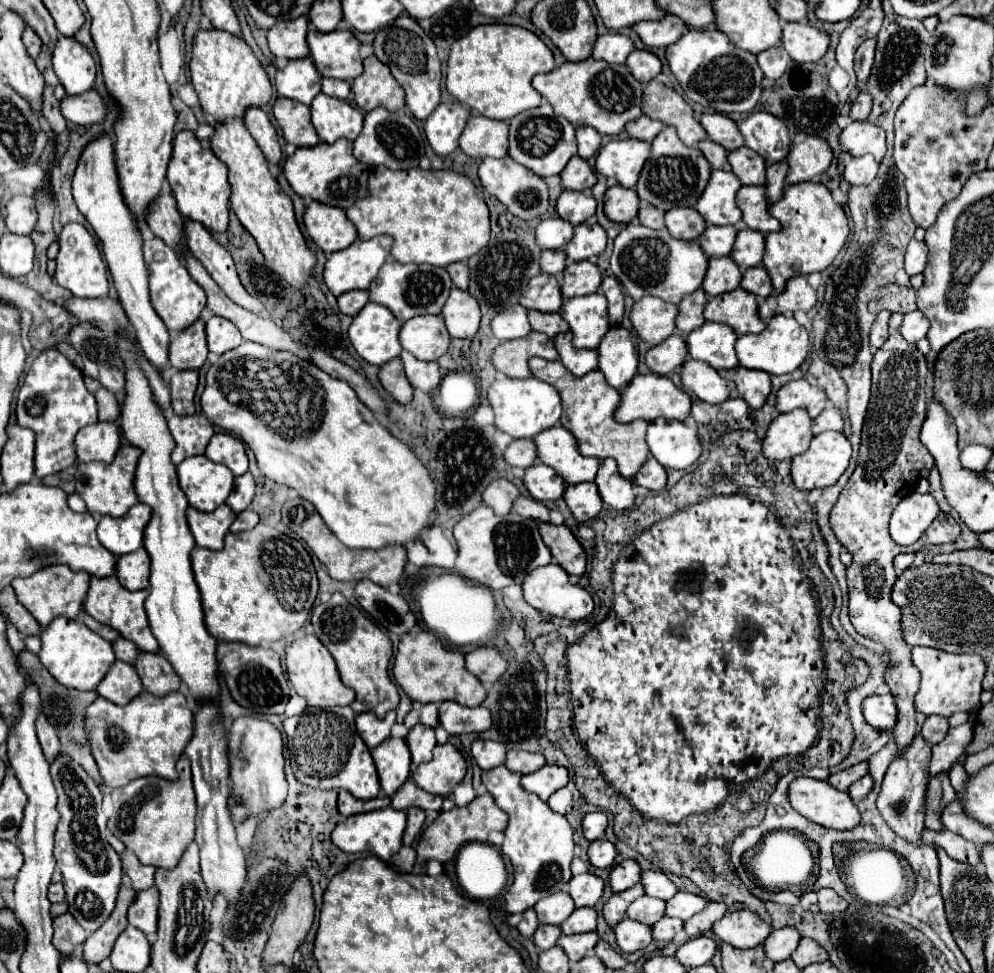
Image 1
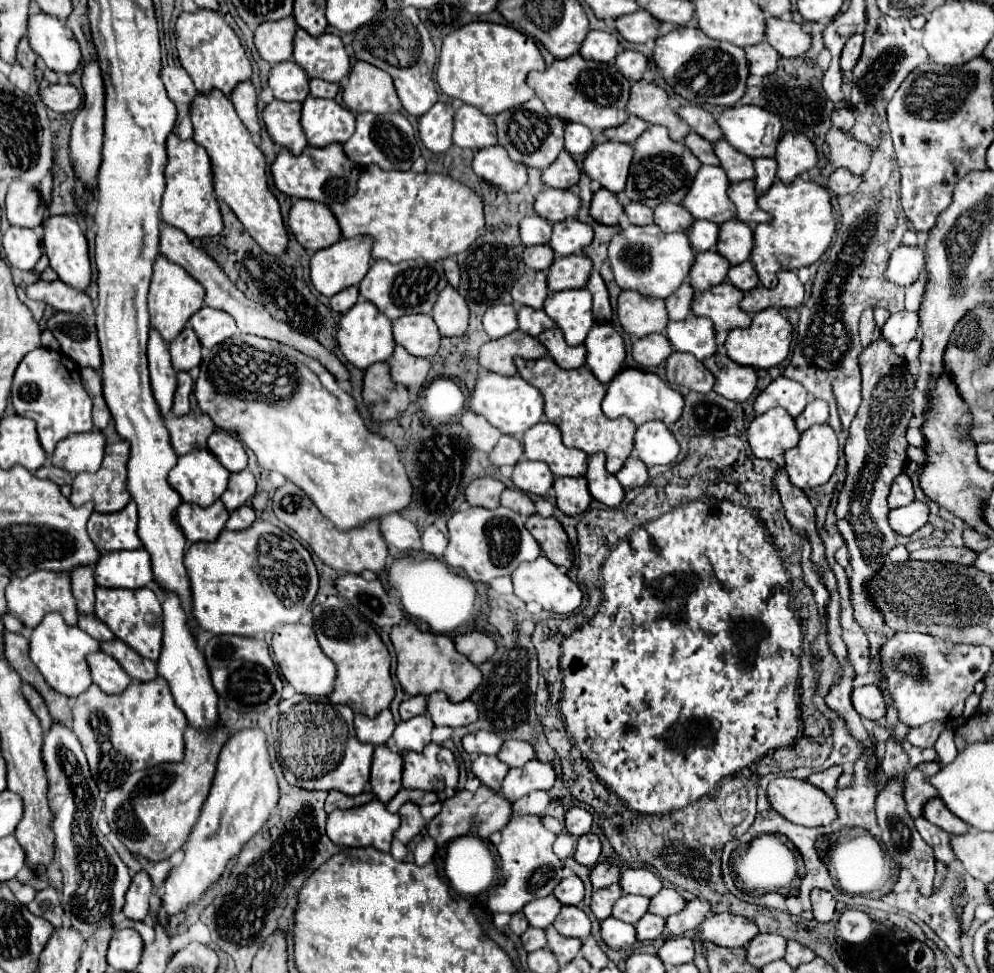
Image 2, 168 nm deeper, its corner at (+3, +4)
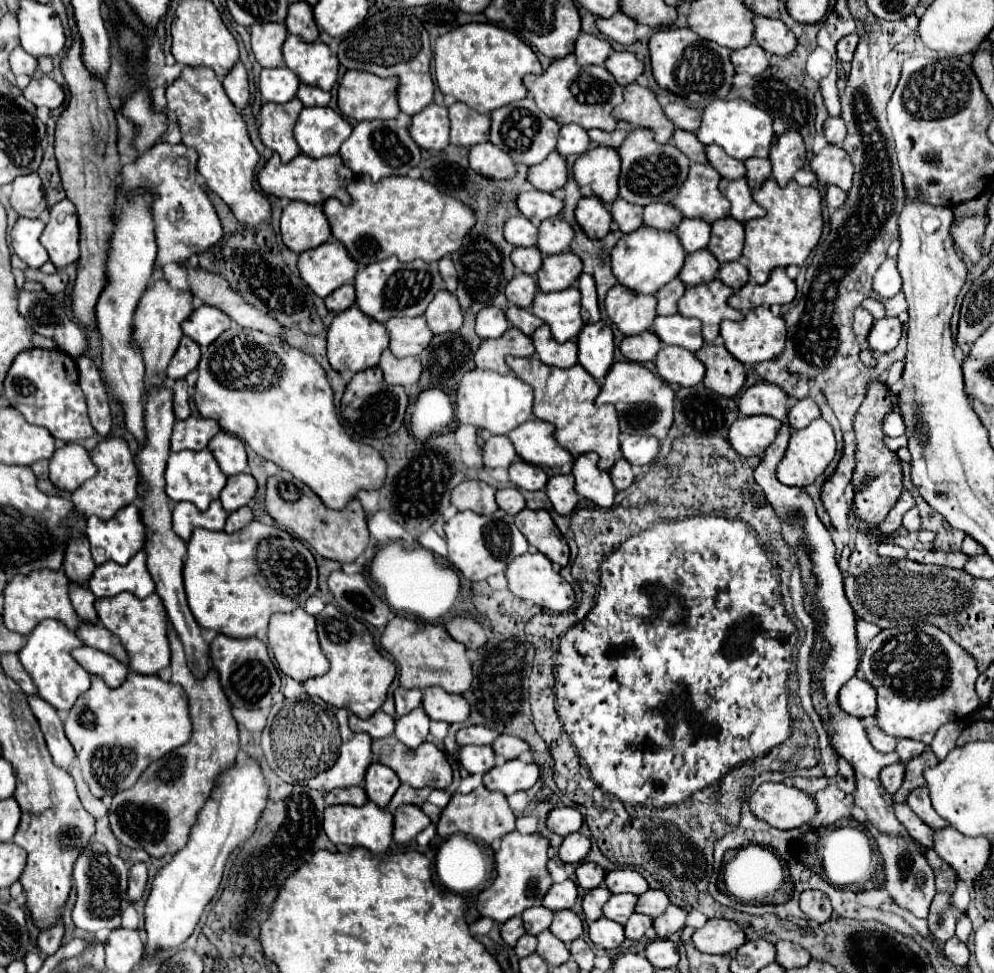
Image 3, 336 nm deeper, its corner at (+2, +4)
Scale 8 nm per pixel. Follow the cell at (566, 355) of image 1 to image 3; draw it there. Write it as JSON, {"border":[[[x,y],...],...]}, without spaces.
{"border":[[[548,325],[538,327],[538,331],[534,331],[534,335],[532,335],[532,341],[534,341],[534,347],[536,347],[538,359],[546,365],[566,369],[566,367],[578,363],[578,345],[576,345],[576,341],[558,343],[552,337]]]}

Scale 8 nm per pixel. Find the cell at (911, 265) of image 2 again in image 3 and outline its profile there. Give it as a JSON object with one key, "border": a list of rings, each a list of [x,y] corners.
{"border":[[[886,257],[874,275],[874,291],[880,297],[894,297],[902,289],[902,277],[896,269],[896,257]]]}

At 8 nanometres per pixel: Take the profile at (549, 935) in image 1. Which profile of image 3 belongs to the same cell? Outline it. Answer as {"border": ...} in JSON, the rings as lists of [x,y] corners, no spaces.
{"border":[[[522,935],[520,939],[518,939],[518,943],[516,943],[516,955],[518,957],[526,957],[526,955],[530,955],[530,953],[534,953],[536,951],[536,945],[538,945],[538,939],[534,937],[534,935]]]}

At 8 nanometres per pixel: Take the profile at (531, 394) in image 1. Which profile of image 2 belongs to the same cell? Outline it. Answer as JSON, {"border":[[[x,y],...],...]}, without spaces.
{"border":[[[489,371],[489,373],[483,373],[477,377],[473,395],[467,403],[467,409],[477,415],[483,415],[499,431],[511,429],[511,433],[505,433],[505,435],[521,437],[529,427],[533,427],[535,423],[539,423],[543,419],[543,397],[533,385],[529,385],[519,375],[501,377],[501,375]]]}

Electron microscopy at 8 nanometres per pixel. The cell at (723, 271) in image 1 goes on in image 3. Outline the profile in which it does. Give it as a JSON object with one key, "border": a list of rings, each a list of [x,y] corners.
{"border":[[[702,249],[702,251],[696,251],[694,255],[686,257],[684,269],[680,271],[678,277],[688,287],[694,287],[698,283],[710,283],[718,275],[718,269],[720,269],[718,259],[714,255],[710,255],[708,249]]]}

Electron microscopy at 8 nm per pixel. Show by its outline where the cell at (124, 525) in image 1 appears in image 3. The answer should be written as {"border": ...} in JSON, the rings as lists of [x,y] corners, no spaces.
{"border":[[[134,503],[122,507],[122,511],[108,521],[90,517],[86,525],[96,565],[104,561],[128,563],[146,543],[146,529],[140,509]]]}

